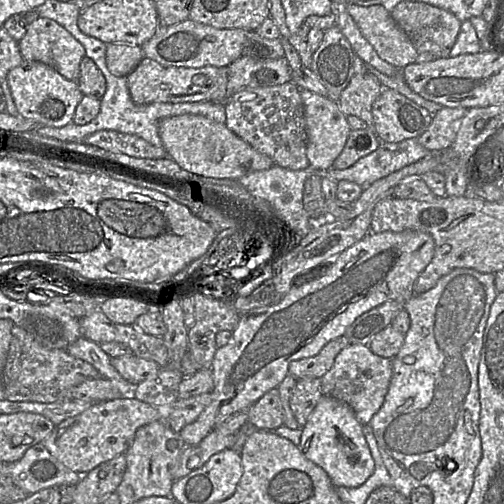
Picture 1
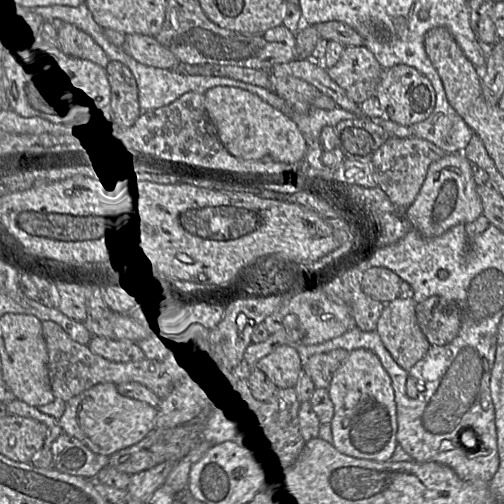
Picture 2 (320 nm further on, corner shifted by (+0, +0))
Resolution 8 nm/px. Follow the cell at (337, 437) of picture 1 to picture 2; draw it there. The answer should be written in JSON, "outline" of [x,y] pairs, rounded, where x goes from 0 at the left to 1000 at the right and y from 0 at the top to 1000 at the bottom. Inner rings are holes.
{"outline":[[[726,692],[692,698],[649,774],[663,806],[655,837],[659,883],[675,899],[700,909],[772,915],[788,885],[788,821],[776,752],[752,710]]]}

